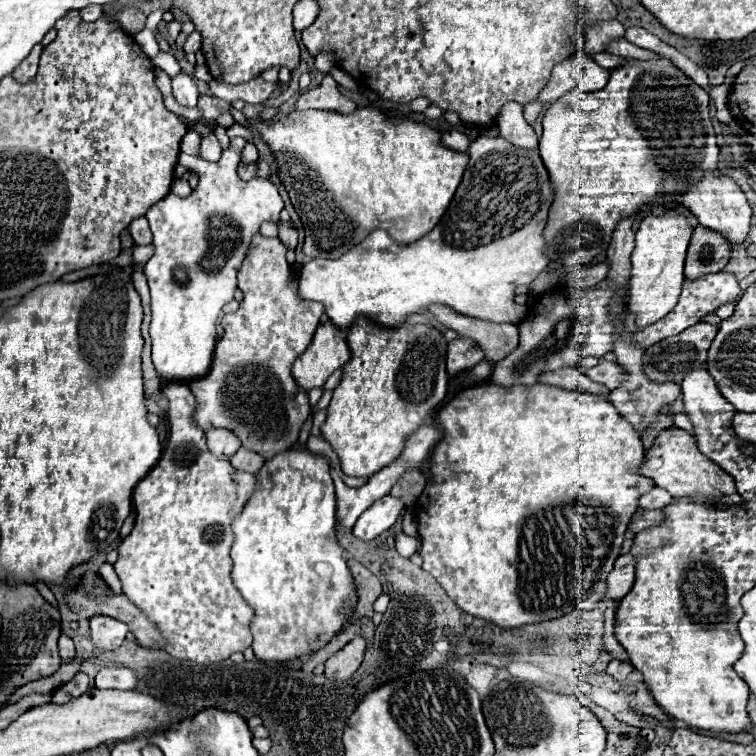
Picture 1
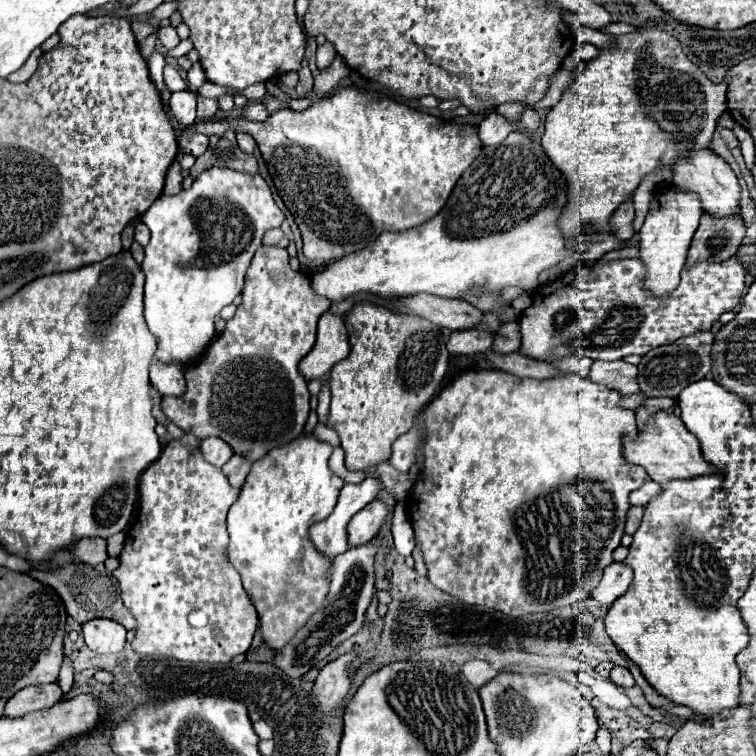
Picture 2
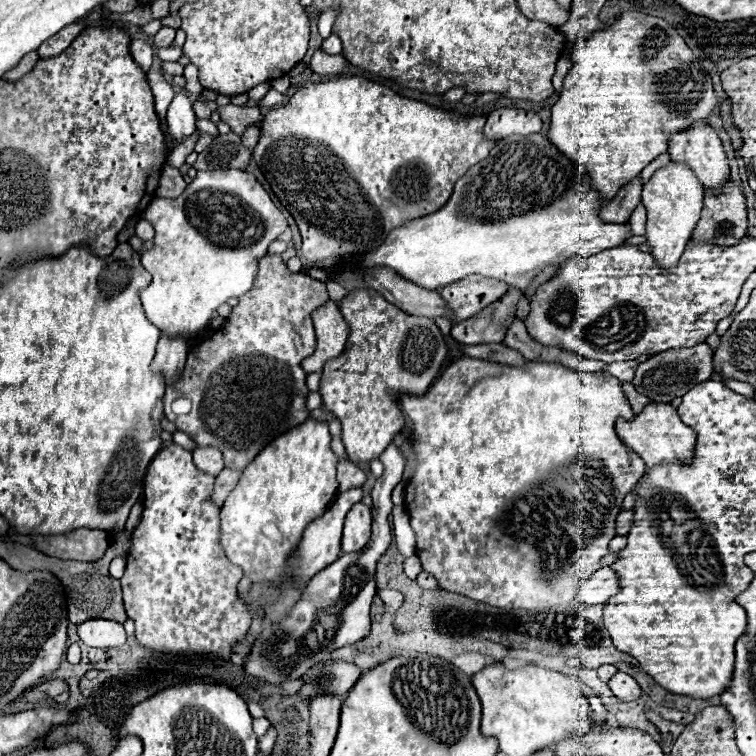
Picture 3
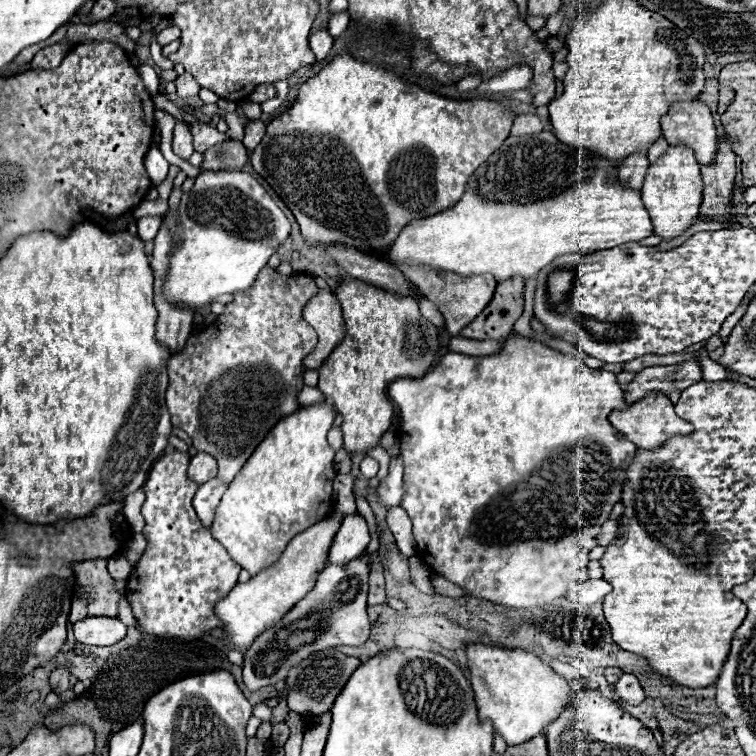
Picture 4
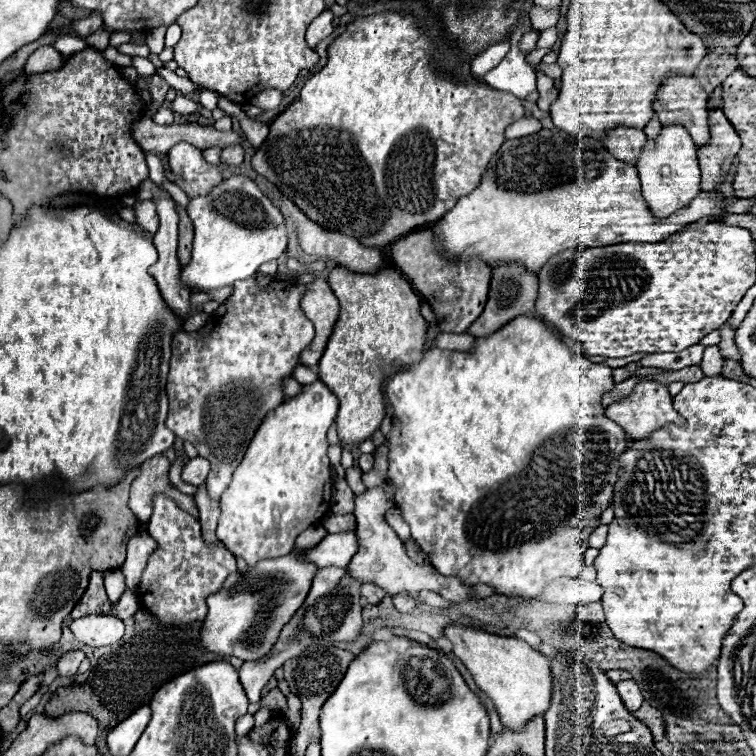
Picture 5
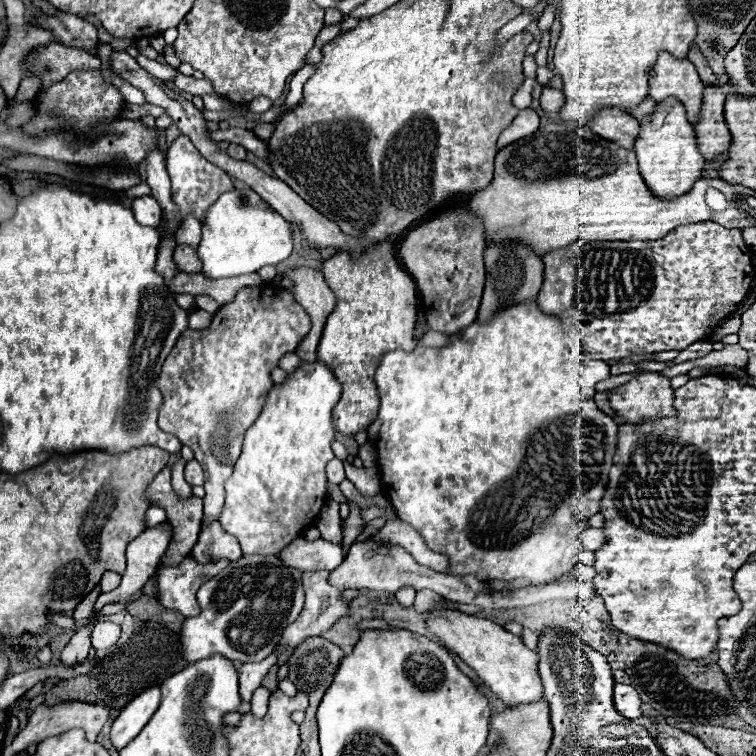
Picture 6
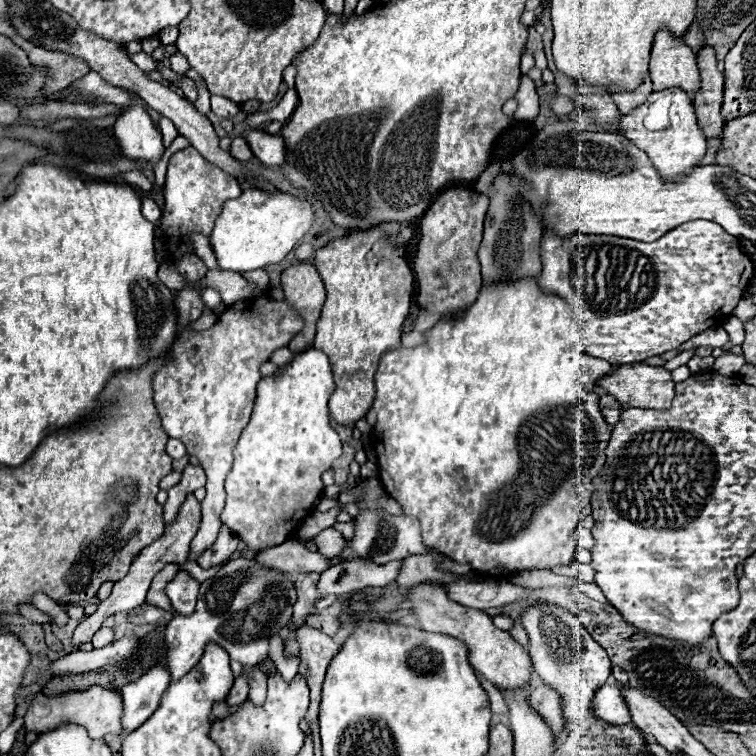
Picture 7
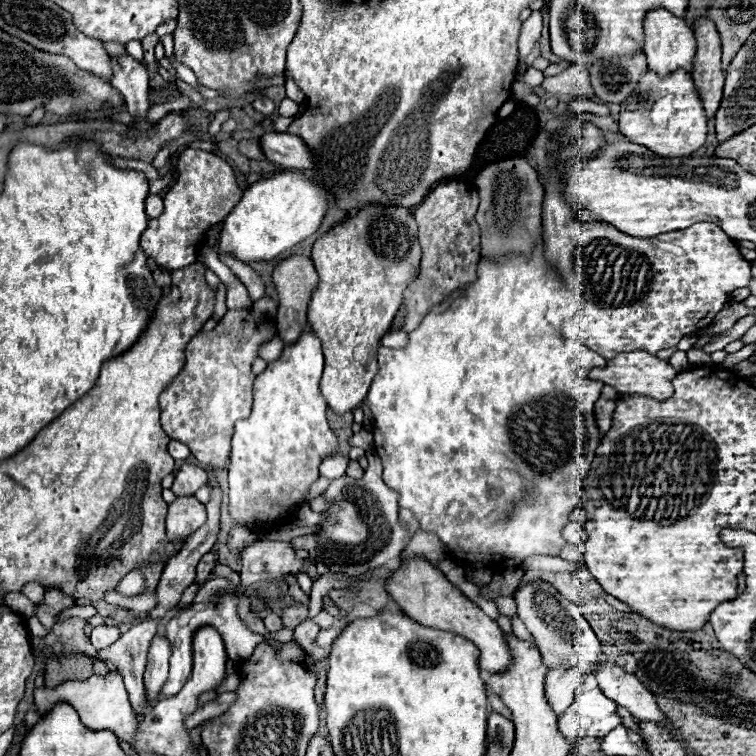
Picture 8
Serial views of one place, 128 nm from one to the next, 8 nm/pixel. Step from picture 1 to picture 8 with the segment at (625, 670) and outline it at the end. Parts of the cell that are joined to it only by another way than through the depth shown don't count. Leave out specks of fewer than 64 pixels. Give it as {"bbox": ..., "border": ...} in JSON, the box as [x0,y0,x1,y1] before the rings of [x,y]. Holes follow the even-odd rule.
{"bbox":[558,688,622,744],"border":[[[600,688],[578,694],[572,706],[558,720],[558,728],[570,744],[584,736],[606,736],[620,724],[622,718],[618,716],[618,704],[608,700]]]}

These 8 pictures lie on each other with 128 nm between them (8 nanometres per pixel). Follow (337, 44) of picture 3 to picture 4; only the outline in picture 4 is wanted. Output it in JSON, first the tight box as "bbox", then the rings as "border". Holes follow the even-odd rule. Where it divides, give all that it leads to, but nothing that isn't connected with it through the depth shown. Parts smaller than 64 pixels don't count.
{"bbox":[328,12,348,38],"border":[[[340,12],[340,14],[334,14],[330,16],[330,22],[328,22],[328,32],[332,38],[338,38],[348,26],[348,12]]]}

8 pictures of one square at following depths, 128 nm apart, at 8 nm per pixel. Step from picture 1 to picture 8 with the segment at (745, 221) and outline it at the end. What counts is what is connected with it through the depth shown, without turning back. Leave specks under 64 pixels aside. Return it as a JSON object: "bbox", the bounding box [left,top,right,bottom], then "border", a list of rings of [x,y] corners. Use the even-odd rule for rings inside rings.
{"bbox":[644,8,696,76],"border":[[[656,8],[656,10],[648,12],[648,16],[644,18],[644,32],[646,32],[644,54],[648,58],[648,68],[652,72],[656,72],[658,76],[668,76],[670,72],[676,72],[676,70],[686,70],[688,74],[692,72],[696,40],[694,40],[692,28],[686,26],[686,22],[682,18],[672,16],[664,8]]]}

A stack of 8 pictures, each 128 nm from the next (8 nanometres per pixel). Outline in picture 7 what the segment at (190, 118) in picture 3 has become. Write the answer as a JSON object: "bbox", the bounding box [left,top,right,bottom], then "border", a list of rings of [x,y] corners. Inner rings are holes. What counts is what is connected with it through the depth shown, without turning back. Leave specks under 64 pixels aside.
{"bbox":[160,146,242,258],"border":[[[188,146],[178,152],[174,152],[168,160],[168,174],[166,174],[166,184],[164,184],[164,214],[160,218],[160,230],[166,232],[168,236],[168,248],[174,254],[174,258],[180,258],[182,254],[192,252],[190,244],[190,234],[200,232],[204,236],[210,236],[214,228],[214,220],[220,214],[220,208],[226,200],[238,198],[242,194],[238,180],[226,172],[222,172],[218,166],[206,162],[196,148]]]}

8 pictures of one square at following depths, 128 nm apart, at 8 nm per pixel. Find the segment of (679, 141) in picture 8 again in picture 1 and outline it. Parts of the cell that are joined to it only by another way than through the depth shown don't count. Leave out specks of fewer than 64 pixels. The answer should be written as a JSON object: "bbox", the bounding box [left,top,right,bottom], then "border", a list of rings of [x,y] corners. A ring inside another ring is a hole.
{"bbox":[628,216,692,328],"border":[[[646,216],[636,232],[636,248],[632,252],[632,274],[628,292],[628,310],[634,314],[638,328],[646,328],[664,318],[678,304],[684,282],[684,258],[692,236],[684,216]]]}

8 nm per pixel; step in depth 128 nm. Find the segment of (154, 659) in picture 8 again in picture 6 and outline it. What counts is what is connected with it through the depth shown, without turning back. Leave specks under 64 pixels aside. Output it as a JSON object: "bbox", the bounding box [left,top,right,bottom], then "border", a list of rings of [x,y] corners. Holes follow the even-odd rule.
{"bbox":[110,686,160,750],"border":[[[152,686],[140,692],[140,696],[136,696],[114,720],[110,730],[112,746],[120,750],[126,744],[130,744],[140,734],[144,724],[148,724],[150,716],[156,712],[158,706],[160,706],[160,686]]]}

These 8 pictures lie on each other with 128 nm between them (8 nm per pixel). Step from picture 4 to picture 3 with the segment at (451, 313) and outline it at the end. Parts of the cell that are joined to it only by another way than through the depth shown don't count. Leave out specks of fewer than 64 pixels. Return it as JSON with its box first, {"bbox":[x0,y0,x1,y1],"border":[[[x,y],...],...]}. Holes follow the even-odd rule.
{"bbox":[436,276,508,322],"border":[[[468,276],[436,292],[454,310],[454,322],[462,322],[478,314],[488,304],[500,300],[508,292],[508,288],[508,284],[498,280],[488,280],[484,276]]]}

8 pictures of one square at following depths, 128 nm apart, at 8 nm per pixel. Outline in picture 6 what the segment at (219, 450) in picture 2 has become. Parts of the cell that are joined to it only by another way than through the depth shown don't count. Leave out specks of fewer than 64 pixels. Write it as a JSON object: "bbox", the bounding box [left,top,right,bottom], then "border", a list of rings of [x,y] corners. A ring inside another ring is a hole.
{"bbox":[184,460,204,486],"border":[[[190,460],[190,462],[186,464],[186,468],[184,468],[184,478],[186,478],[186,482],[192,484],[192,486],[202,486],[202,484],[204,484],[204,470],[202,470],[202,466],[200,466],[198,460]]]}

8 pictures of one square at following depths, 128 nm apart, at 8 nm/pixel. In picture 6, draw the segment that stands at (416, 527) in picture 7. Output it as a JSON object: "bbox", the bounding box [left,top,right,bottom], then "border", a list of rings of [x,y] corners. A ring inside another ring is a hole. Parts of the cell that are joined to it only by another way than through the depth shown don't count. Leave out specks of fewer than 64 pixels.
{"bbox":[376,520,448,572],"border":[[[392,520],[392,522],[386,522],[378,532],[376,536],[384,542],[390,542],[390,544],[400,544],[406,552],[410,552],[414,556],[416,562],[436,570],[436,572],[446,572],[448,568],[448,558],[438,554],[438,552],[432,552],[424,540],[420,538],[420,534],[404,524],[402,520]]]}

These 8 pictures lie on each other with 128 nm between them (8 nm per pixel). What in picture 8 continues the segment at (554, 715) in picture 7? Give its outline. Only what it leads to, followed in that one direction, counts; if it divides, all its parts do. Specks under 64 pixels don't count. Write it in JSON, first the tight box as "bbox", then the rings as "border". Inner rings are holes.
{"bbox":[544,668,584,718],"border":[[[570,668],[570,670],[552,670],[546,674],[546,682],[544,682],[544,694],[546,700],[550,704],[550,708],[554,710],[554,714],[560,718],[568,706],[572,704],[576,690],[584,684],[584,674],[580,674],[580,670]]]}

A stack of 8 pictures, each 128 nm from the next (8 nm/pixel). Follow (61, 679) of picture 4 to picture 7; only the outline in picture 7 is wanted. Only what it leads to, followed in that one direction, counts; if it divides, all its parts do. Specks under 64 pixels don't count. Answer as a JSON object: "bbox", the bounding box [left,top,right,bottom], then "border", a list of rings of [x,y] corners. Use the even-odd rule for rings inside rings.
{"bbox":[72,496,200,650],"border":[[[186,496],[184,504],[182,504],[182,508],[180,508],[180,512],[178,512],[176,522],[166,528],[166,532],[162,534],[162,538],[158,538],[156,542],[152,542],[148,548],[144,548],[144,550],[136,556],[136,560],[134,560],[132,566],[130,566],[130,572],[128,572],[122,580],[118,580],[118,582],[114,584],[112,594],[110,594],[106,600],[102,600],[102,602],[98,604],[98,610],[96,610],[94,614],[90,614],[84,622],[80,622],[80,624],[76,626],[76,630],[74,630],[74,634],[72,634],[72,646],[74,646],[74,650],[78,650],[80,644],[92,642],[94,632],[102,626],[102,622],[104,622],[108,616],[112,616],[112,614],[116,614],[116,612],[130,612],[130,610],[134,610],[136,606],[144,604],[144,602],[146,602],[146,592],[148,592],[148,588],[150,588],[152,578],[154,578],[166,564],[170,564],[170,562],[184,564],[184,562],[188,560],[190,542],[192,542],[192,538],[196,536],[198,526],[200,526],[200,502],[198,502],[194,496]]]}

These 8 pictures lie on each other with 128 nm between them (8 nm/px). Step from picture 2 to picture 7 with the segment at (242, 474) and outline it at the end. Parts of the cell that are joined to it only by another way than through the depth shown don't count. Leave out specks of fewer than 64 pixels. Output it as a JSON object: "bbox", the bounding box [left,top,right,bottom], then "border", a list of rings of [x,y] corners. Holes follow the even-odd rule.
{"bbox":[196,528,238,570],"border":[[[220,528],[220,534],[216,538],[216,542],[200,552],[200,558],[196,558],[196,562],[206,570],[206,568],[212,568],[216,564],[224,564],[230,560],[230,556],[236,552],[236,546],[238,546],[238,538],[228,530],[228,528]]]}

